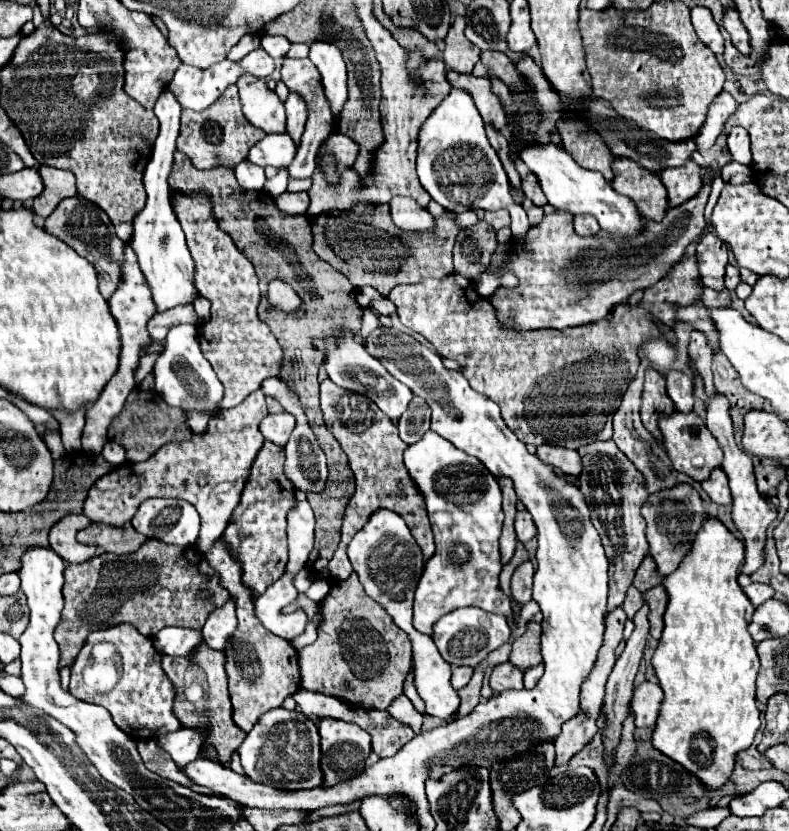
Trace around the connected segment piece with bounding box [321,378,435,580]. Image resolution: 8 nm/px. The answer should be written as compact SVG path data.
M329 378L321 382L321 410L327 430L337 438L337 442L341 444L343 452L349 458L349 466L355 474L355 484L357 484L357 490L345 510L339 548L335 550L331 564L327 566L329 574L337 580L347 580L351 576L351 564L347 560L345 548L349 540L367 524L371 514L379 508L393 510L407 522L415 542L423 552L423 558L429 560L435 552L433 534L427 510L423 510L423 496L415 490L415 484L411 482L407 468L403 464L403 450L407 448L407 444L399 438L397 426L387 418L387 414L383 414L377 408L375 402L371 402L361 394L353 394L335 386L335 382L331 382Z

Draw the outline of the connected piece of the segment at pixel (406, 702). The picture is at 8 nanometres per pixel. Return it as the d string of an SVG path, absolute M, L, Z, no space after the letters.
M404 694L393 700L387 711L393 718L409 725L415 734L421 732L424 716L415 710L411 701Z

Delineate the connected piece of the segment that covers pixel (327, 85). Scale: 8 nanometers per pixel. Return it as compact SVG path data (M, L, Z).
M313 42L309 52L311 62L317 66L323 82L323 90L333 114L333 122L337 124L347 102L347 72L345 62L339 54L339 48L327 42Z

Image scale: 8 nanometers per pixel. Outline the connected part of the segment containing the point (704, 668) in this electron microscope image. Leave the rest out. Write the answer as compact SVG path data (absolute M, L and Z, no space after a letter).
M707 518L703 530L699 530L699 536L693 542L693 552L687 554L679 570L663 578L669 604L665 612L665 630L651 660L659 686L663 688L663 702L651 744L655 750L691 772L707 792L721 788L729 780L735 756L751 746L761 726L759 710L755 706L755 676L759 670L759 658L753 638L747 634L747 624L751 622L755 608L737 584L743 558L743 542L737 540L719 520Z

